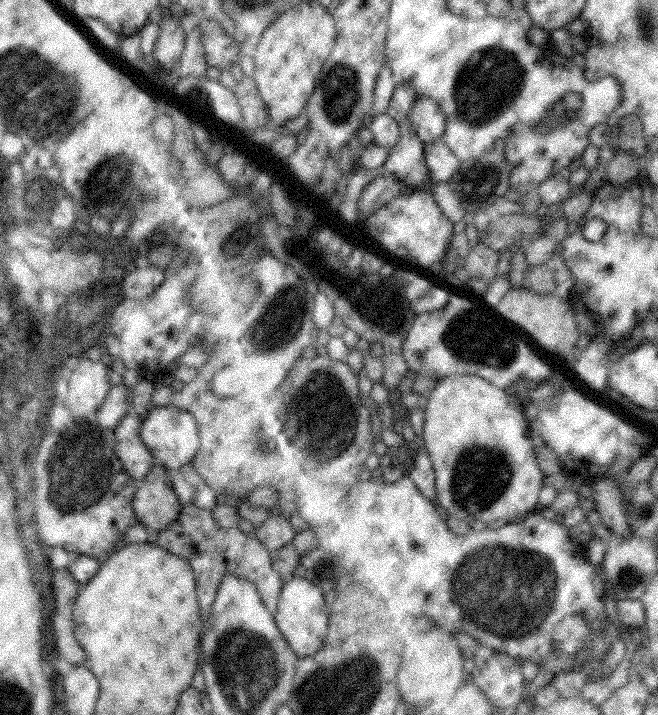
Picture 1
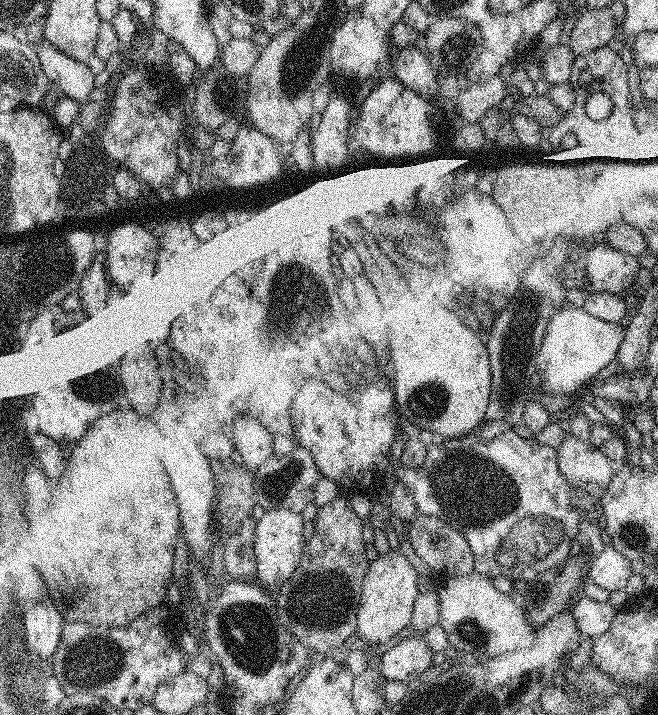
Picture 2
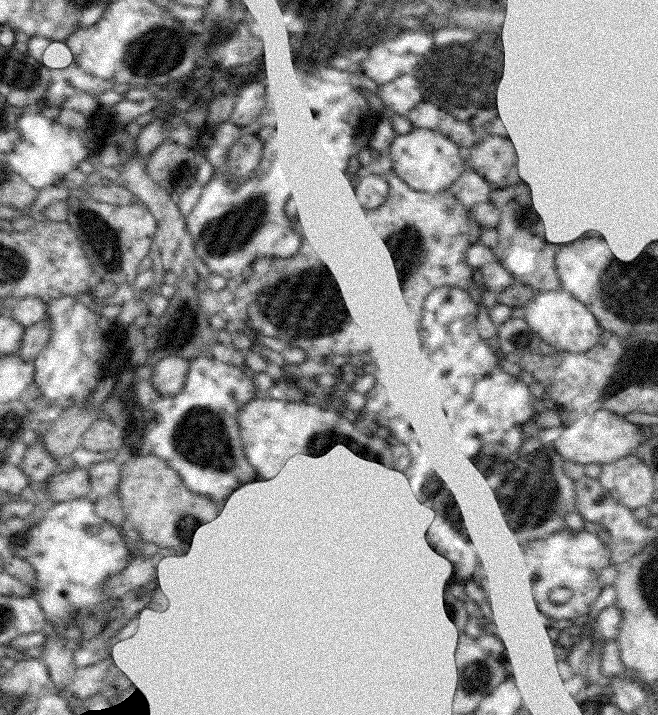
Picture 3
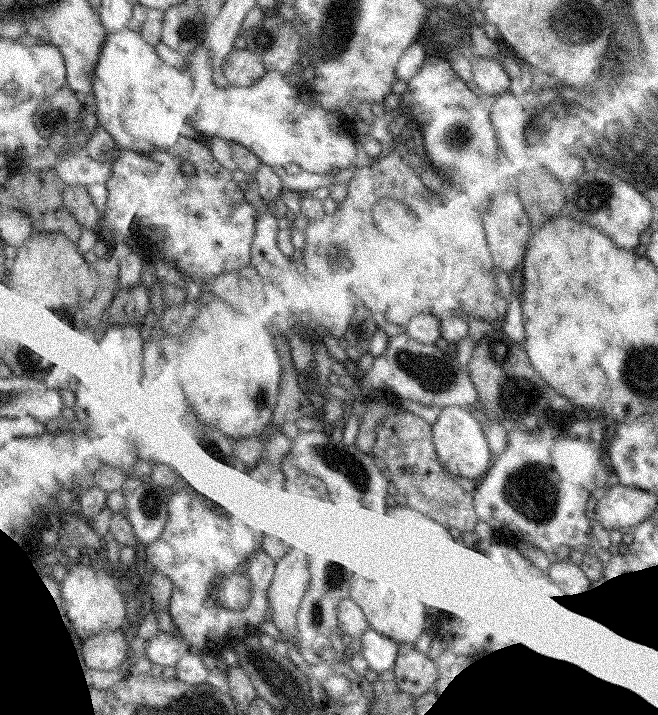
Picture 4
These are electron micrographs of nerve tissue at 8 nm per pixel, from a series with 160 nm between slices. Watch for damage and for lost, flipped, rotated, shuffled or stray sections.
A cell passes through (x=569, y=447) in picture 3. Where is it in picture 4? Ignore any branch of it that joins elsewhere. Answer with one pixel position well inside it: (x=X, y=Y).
(x=393, y=603)

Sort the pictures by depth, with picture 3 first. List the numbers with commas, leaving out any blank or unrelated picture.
3, 1, 2, 4

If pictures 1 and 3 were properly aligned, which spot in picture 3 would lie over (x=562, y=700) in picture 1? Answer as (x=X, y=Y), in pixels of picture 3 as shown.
(x=607, y=566)

